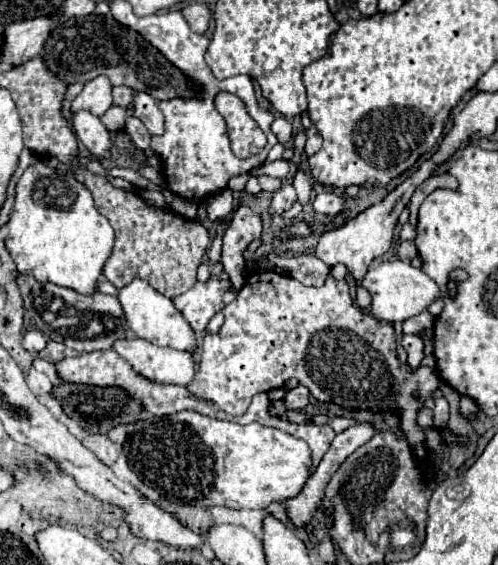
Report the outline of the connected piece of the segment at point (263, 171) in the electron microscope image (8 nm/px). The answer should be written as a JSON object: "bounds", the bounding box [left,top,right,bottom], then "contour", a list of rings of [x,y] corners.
{"bounds":[250,159,290,179],"contour":[[[278,159],[278,161],[266,161],[264,165],[260,165],[258,169],[252,169],[250,175],[270,175],[270,177],[280,177],[280,179],[286,179],[290,173],[290,161],[284,161],[284,159]]]}

